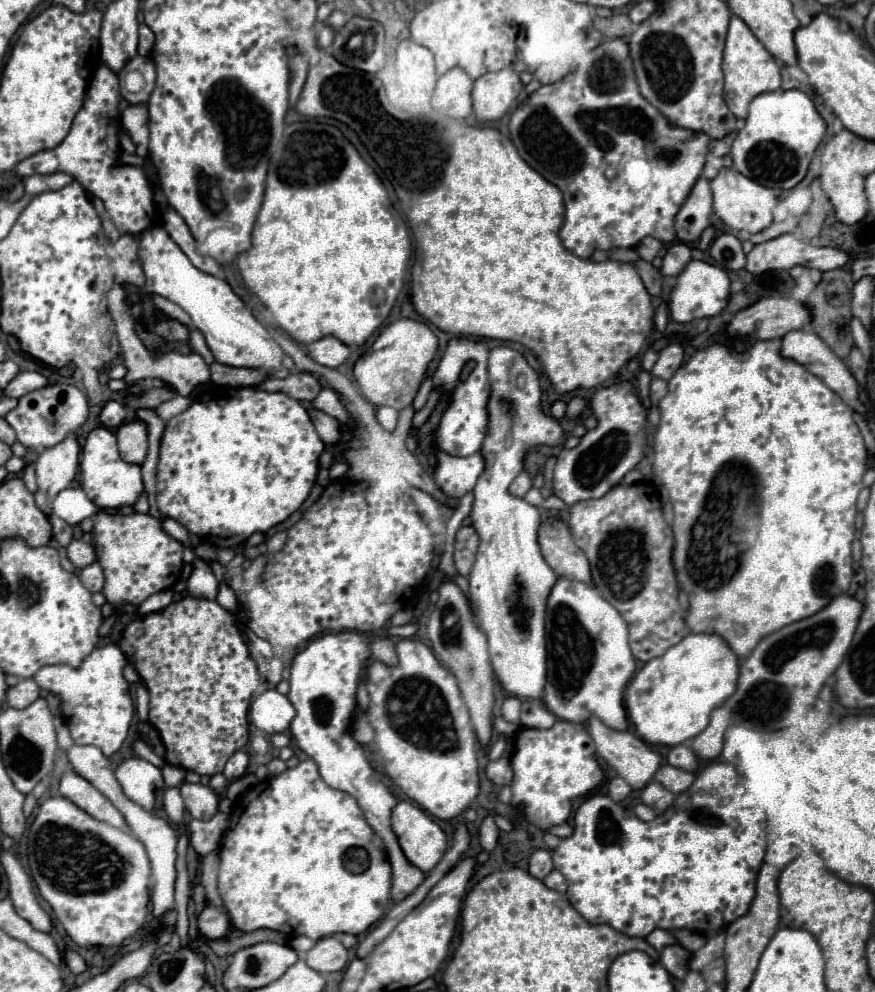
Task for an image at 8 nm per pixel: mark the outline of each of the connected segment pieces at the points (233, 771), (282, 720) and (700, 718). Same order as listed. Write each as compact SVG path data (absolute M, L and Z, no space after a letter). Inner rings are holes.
M237 750L227 760L227 766L225 766L223 774L225 774L227 780L237 780L247 772L247 766L249 766L249 752L247 750Z
M277 690L263 692L251 702L249 708L249 722L267 734L285 732L293 718L295 718L293 704L285 694L279 694Z
M687 634L663 656L647 662L625 690L625 708L637 734L647 744L677 746L707 728L711 710L733 692L739 676L739 660L715 634Z

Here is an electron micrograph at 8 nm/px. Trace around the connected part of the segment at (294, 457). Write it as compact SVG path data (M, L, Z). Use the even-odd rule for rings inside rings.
M219 388L219 392L209 400L197 400L193 402L185 412L177 414L165 424L165 432L161 438L161 450L159 450L159 466L157 466L157 508L163 516L171 516L177 522L181 522L191 534L199 536L203 542L215 546L215 548L237 548L241 546L251 534L255 532L269 532L273 526L285 522L293 512L297 512L303 502L307 500L317 472L319 472L319 454L323 452L325 444L317 436L309 412L301 406L299 400L291 398L285 392L265 392L257 388Z

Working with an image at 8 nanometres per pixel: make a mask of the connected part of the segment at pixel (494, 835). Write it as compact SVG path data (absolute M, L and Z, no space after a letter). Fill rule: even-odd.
M485 816L485 820L481 822L481 828L479 828L479 840L481 840L483 850L493 850L497 844L497 838L499 838L499 828L497 828L493 816Z

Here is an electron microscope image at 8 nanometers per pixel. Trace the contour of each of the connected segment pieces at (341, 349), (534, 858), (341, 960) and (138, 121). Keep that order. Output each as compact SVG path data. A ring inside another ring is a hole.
M325 336L325 338L317 340L317 342L311 342L311 344L307 346L307 354L309 354L315 362L319 362L319 364L323 364L323 366L337 368L337 366L341 366L341 364L347 360L347 356L349 356L349 346L343 344L343 342L341 342L339 338L335 338L335 336Z
M535 850L531 854L531 860L529 860L529 874L533 874L535 878L545 878L549 872L553 870L553 860L551 860L551 854L549 850Z
M329 936L329 938L321 938L309 952L307 952L307 966L321 972L321 974L329 974L329 972L337 972L347 964L349 952L347 948L339 942L339 938Z
M128 106L120 114L120 121L123 128L129 132L135 148L137 148L137 156L145 158L147 156L147 142L149 142L149 134L147 134L147 106Z

